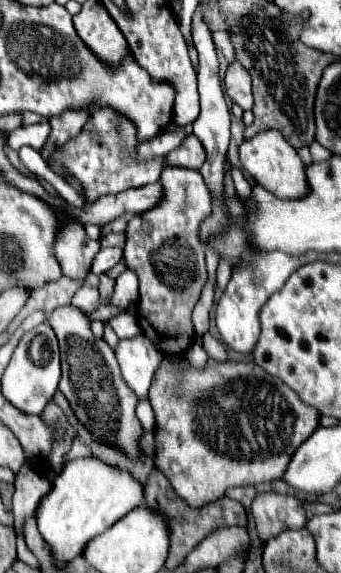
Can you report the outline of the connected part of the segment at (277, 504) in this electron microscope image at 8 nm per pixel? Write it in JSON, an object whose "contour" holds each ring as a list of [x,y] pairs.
{"contour":[[[275,492],[257,494],[251,512],[261,544],[265,544],[269,538],[277,536],[283,530],[303,528],[307,522],[301,500],[293,496],[281,496]]]}

